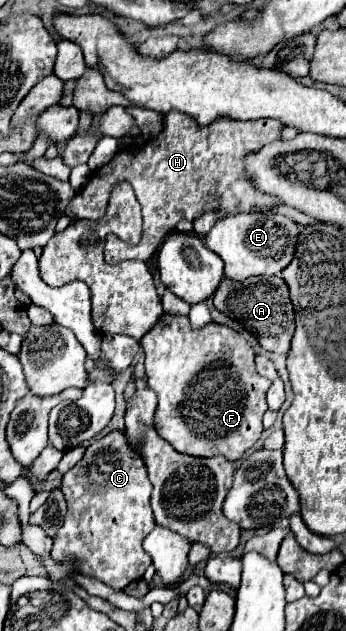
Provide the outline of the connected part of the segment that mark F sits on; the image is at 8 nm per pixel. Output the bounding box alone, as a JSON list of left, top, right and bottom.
[140,313,270,461]

